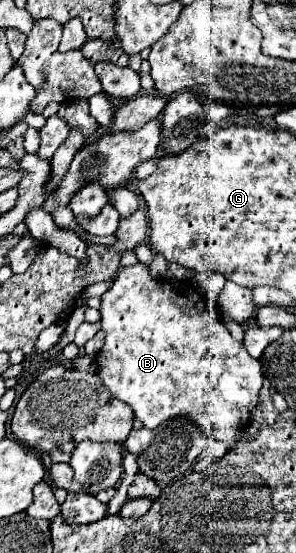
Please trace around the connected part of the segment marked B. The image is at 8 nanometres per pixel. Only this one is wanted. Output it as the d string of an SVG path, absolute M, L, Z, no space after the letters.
M137 262L135 266L119 268L111 288L101 296L101 302L107 302L101 308L105 344L97 354L97 374L109 392L127 402L145 428L157 428L163 420L173 416L189 416L209 438L225 442L227 448L235 448L235 444L245 438L239 428L247 426L251 410L259 400L259 388L263 382L261 364L231 336L223 320L207 308L205 298L187 284L153 280L147 266Z

